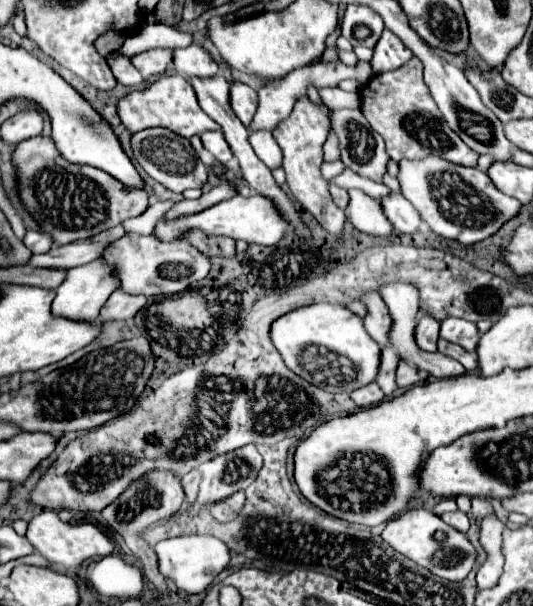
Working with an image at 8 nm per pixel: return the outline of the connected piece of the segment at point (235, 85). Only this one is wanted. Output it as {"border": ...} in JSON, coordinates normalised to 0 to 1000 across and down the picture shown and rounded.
{"border":[[[432,135],[432,178],[458,208],[469,208],[484,178],[480,149],[473,149],[454,135]]]}

